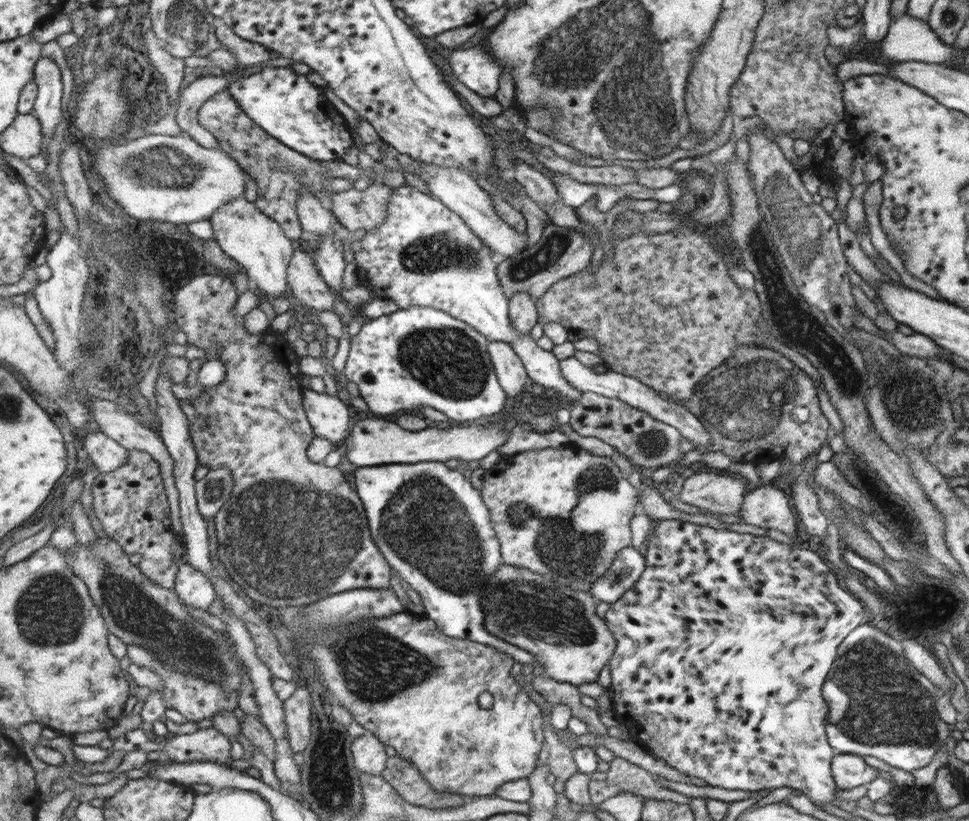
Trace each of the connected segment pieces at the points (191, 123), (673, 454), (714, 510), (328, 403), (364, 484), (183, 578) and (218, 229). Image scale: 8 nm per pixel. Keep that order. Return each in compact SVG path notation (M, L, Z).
M232 76L198 77L181 90L177 113L177 124L181 130L204 148L223 151L220 142L198 119L199 109L215 94L227 90Z
M582 392L578 399L572 401L571 410L568 412L570 416L568 424L573 432L576 432L579 436L599 438L605 444L612 446L618 453L623 454L632 465L637 464L643 468L656 469L672 466L683 456L683 453L678 449L680 432L676 428L651 418L645 411L633 408L617 398L605 398L594 392Z
M703 472L694 473L679 481L675 494L677 499L687 506L698 508L699 512L705 514L741 514L745 488L739 480Z
M308 388L304 389L304 407L317 437L337 446L349 436L351 412L343 400Z
M442 462L383 464L369 468L357 467L355 472L357 494L368 515L372 538L404 586L419 595L424 616L435 622L439 630L451 638L469 639L509 655L515 662L526 666L527 678L543 675L544 668L534 659L533 653L497 638L485 628L485 612L481 606L482 585L501 565L502 556L498 538L491 530L491 515L481 498L480 490L474 489L458 469L449 469Z
M184 561L179 563L174 591L187 605L203 610L207 610L218 599L215 584L210 578L202 570Z
M245 197L231 199L220 206L211 215L210 221L217 235L216 242L228 256L244 267L246 275L260 295L269 299L290 298L288 272L297 247L285 235L279 222Z

